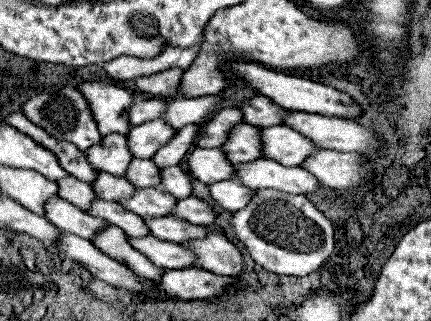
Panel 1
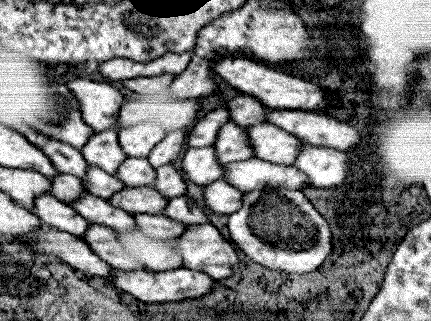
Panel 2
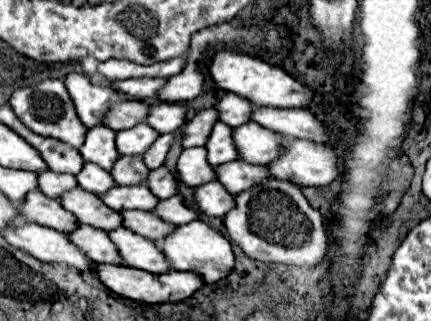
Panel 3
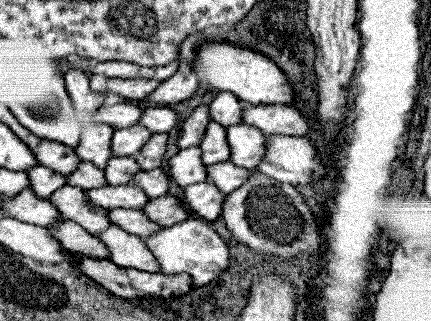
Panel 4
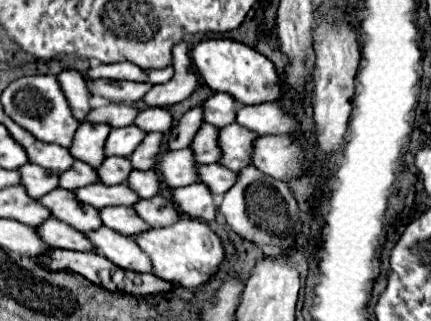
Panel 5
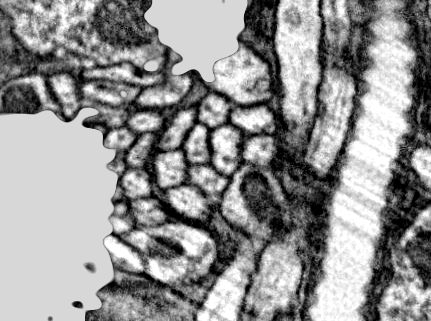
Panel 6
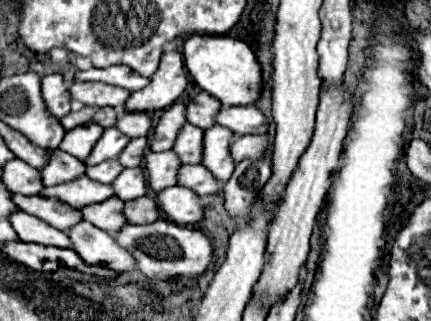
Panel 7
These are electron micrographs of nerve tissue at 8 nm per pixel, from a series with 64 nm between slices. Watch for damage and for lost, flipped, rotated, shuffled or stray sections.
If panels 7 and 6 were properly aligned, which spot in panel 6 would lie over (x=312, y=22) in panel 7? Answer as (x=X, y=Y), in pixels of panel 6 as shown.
(x=312, y=22)

